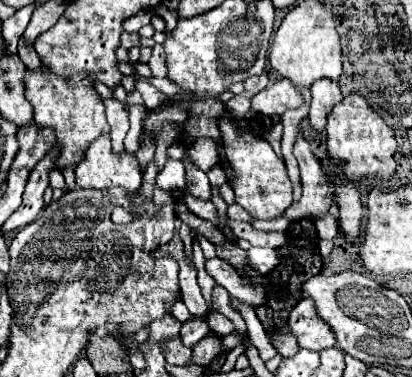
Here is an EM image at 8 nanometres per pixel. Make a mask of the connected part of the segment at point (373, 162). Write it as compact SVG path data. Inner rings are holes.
M359 94L343 98L343 102L331 110L327 118L327 152L349 182L359 182L367 176L375 176L377 180L391 180L395 176L393 132Z

